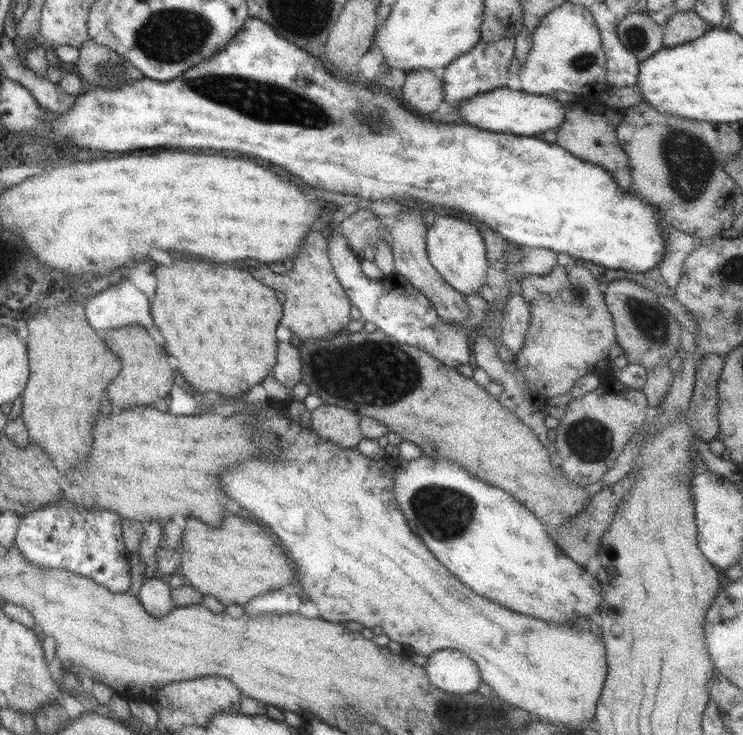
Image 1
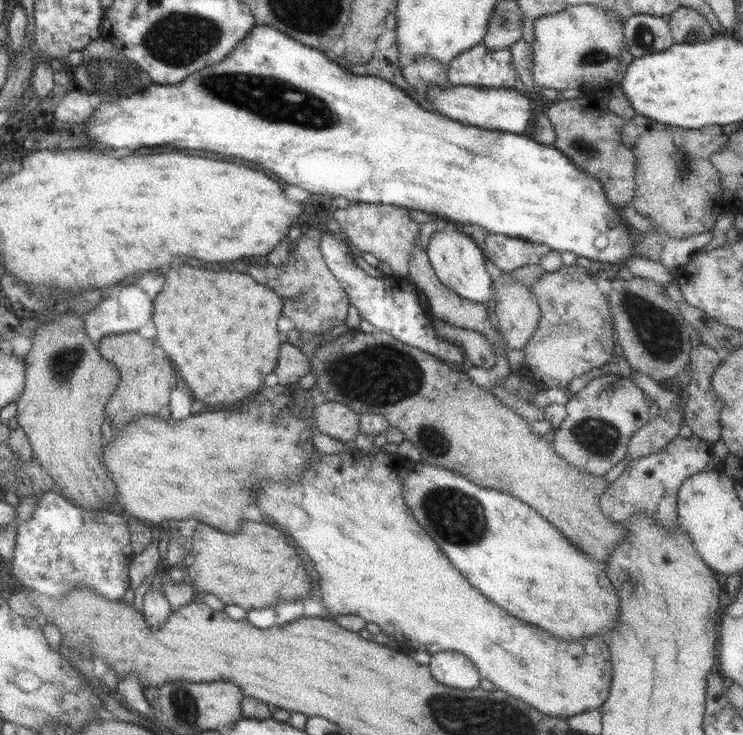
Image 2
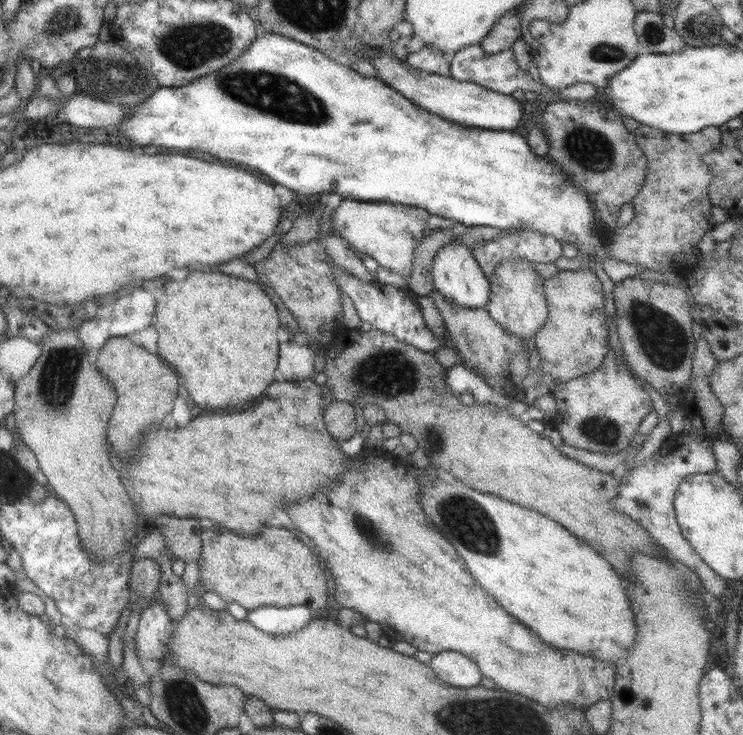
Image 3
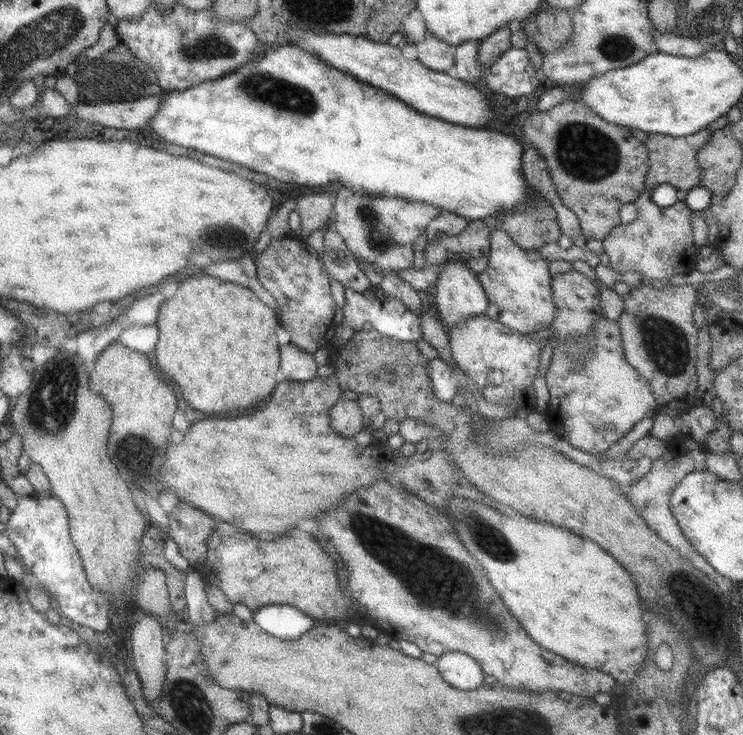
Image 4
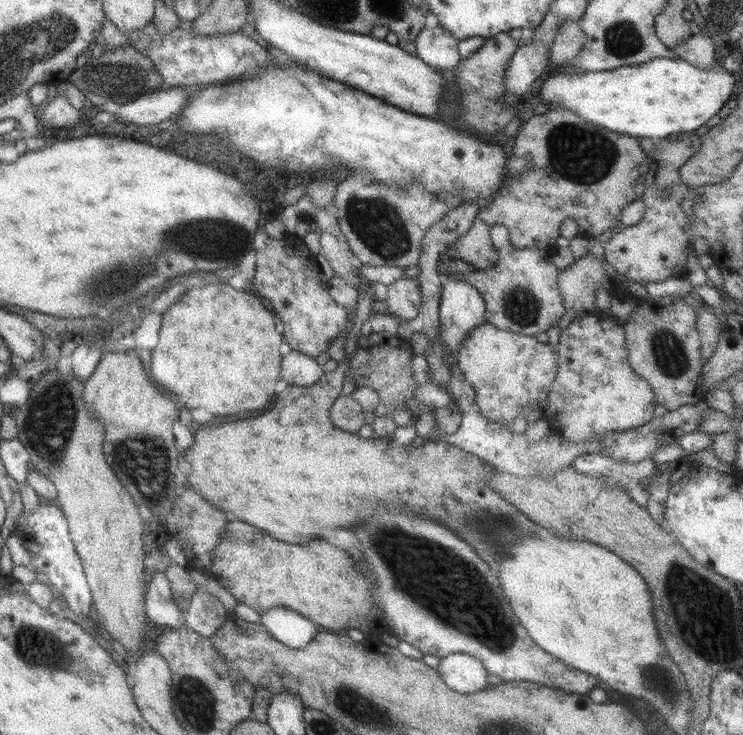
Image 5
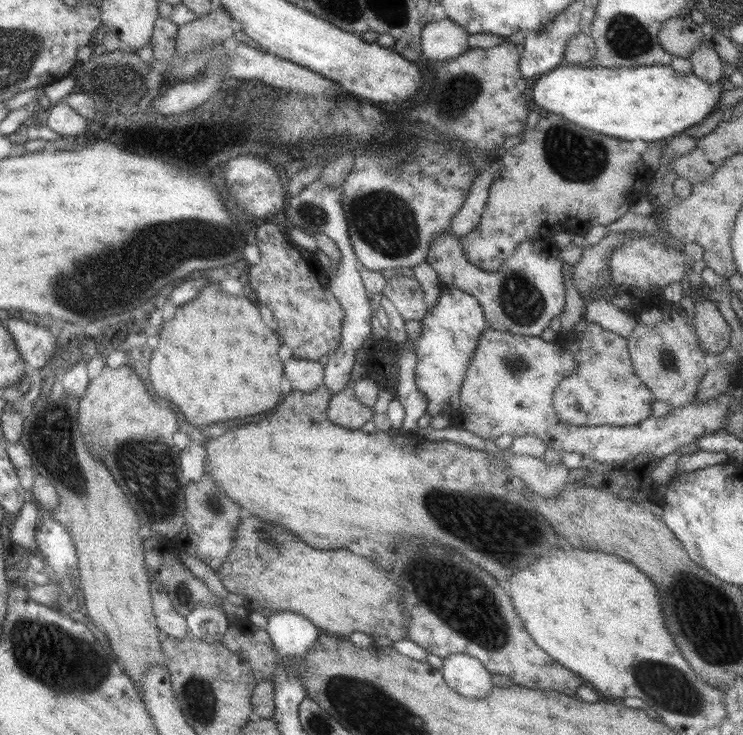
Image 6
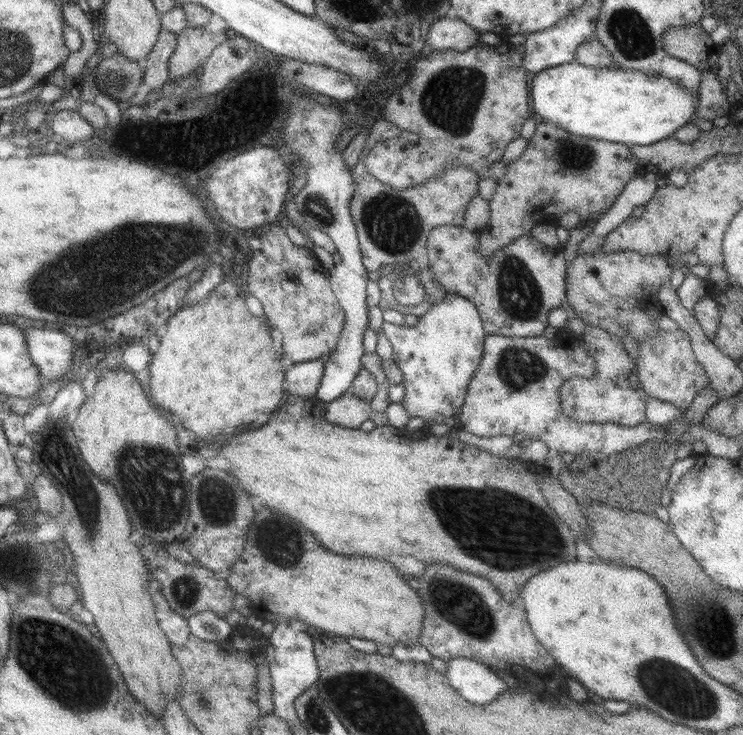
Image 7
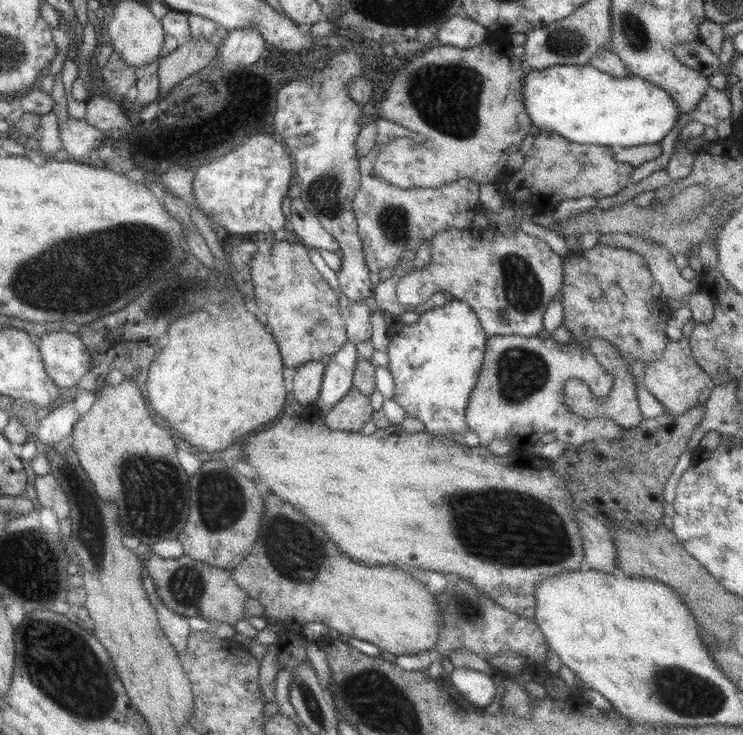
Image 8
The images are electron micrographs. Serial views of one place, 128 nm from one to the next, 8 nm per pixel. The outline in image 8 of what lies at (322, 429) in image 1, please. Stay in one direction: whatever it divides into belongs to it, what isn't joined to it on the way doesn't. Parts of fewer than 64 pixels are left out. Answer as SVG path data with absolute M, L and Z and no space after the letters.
M351 387L322 419L325 426L331 430L357 432L370 420L371 412L373 409L369 405L369 397Z

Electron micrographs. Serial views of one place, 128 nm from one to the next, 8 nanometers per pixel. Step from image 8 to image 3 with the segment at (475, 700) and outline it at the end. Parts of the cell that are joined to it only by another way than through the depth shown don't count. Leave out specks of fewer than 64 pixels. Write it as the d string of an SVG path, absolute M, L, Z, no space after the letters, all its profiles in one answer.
M442 651L427 663L439 681L448 686L469 689L479 685L481 673L475 662L456 651Z

